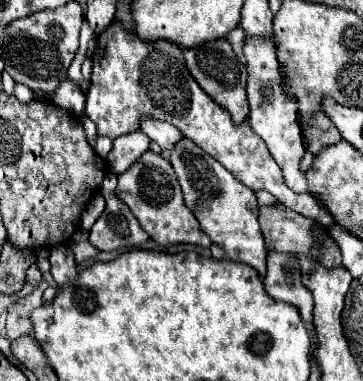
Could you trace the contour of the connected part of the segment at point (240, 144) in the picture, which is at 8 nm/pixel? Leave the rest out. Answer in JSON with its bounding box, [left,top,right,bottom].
[86,21,334,227]

